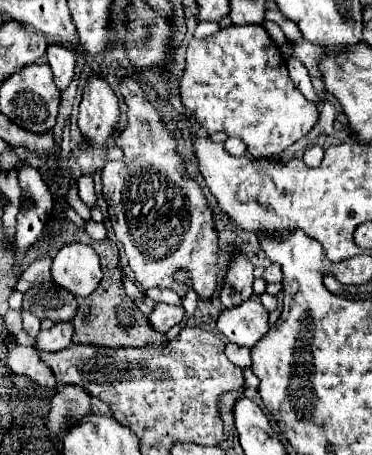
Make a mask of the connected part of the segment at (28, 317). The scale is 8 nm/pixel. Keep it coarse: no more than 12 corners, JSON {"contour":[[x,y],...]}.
{"contour":[[22,312],[24,330],[30,336],[40,332],[40,320]]}

